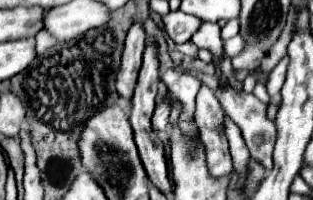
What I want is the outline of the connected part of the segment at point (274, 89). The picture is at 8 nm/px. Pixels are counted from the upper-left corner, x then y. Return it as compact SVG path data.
M288 55L284 56L280 62L274 67L269 74L269 81L266 85L267 91L270 96L270 102L267 105L268 118L275 120L277 111L281 104L281 88L286 79L286 71L289 64Z

